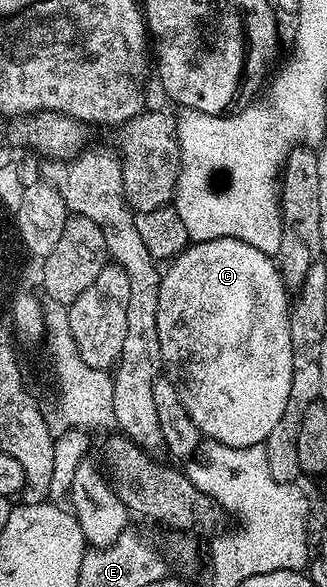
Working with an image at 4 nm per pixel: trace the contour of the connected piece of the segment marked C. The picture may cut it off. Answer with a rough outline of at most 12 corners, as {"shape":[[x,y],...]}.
{"shape":[[231,237],[164,268],[157,340],[206,440],[264,444],[291,295]]}

